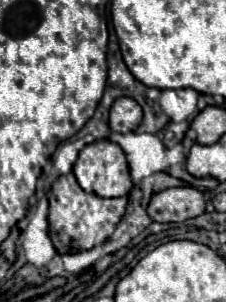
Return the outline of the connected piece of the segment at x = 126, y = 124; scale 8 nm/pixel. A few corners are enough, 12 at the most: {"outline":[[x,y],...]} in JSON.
{"outline":[[134,98],[110,108],[112,132],[134,132],[142,108]]}

